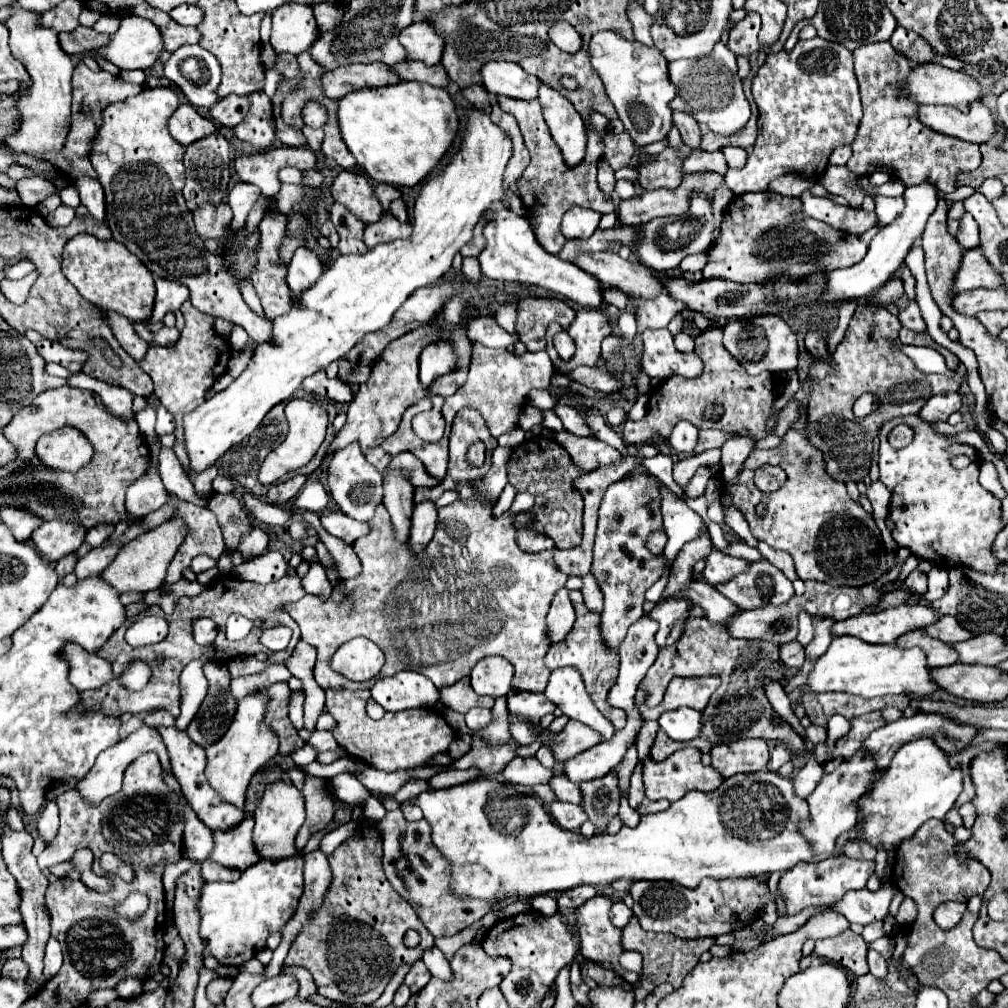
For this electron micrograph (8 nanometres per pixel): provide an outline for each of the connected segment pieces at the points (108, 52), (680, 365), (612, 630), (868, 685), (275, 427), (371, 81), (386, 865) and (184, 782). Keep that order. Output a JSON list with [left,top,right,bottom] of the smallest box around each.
[[87,18,163,70],[641,328,703,378],[591,472,665,650],[807,636,939,698],[219,402,287,496],[323,62,401,98],[379,808,497,936],[157,726,245,832]]

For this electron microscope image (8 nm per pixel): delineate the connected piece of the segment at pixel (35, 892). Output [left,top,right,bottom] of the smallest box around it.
[3,830,49,996]

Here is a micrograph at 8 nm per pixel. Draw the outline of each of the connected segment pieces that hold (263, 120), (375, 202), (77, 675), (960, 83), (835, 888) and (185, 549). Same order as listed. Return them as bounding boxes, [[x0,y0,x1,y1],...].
[[233,92,275,152],[331,170,383,224],[63,644,113,690],[903,64,983,110],[779,858,875,916],[167,494,225,584]]

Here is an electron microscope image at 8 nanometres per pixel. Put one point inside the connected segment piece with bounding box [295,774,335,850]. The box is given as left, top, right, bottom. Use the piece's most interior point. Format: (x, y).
(320, 810)

